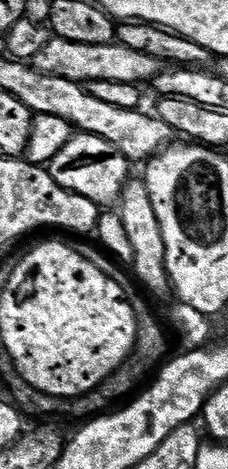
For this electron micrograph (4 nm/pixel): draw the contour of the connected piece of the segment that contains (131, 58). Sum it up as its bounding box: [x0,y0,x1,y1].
[34,38,162,86]

